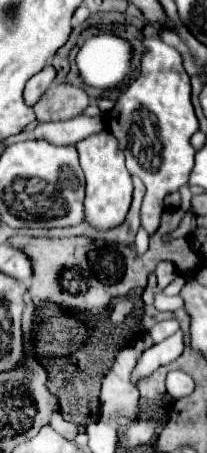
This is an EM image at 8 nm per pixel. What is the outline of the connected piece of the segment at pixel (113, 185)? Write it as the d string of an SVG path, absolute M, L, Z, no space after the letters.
M106 129L78 141L76 149L80 153L80 165L86 175L86 221L90 221L98 229L110 229L120 225L130 209L132 177L124 165L124 153L118 147L116 137L112 137L112 133L108 133Z

